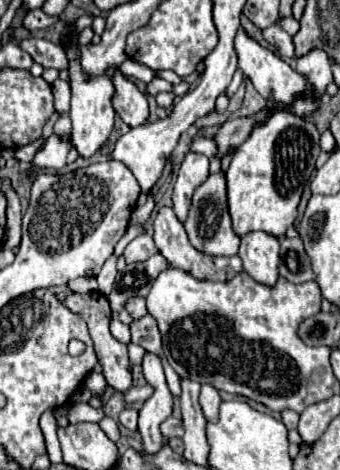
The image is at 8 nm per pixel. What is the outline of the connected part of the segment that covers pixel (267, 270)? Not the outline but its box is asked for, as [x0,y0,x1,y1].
[239,232,279,286]

